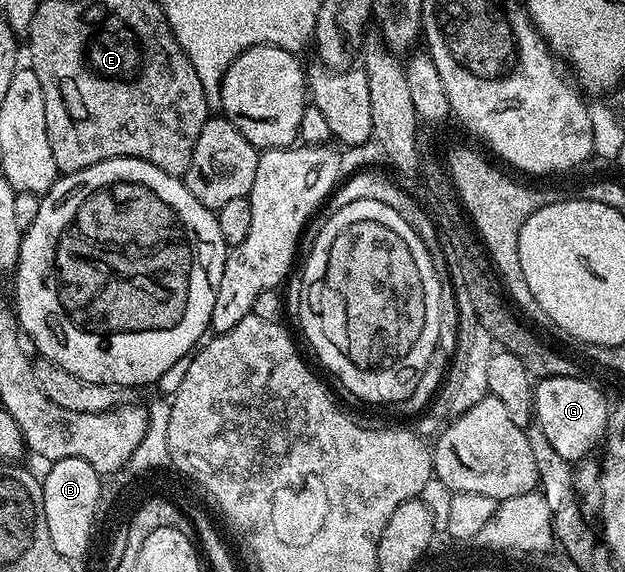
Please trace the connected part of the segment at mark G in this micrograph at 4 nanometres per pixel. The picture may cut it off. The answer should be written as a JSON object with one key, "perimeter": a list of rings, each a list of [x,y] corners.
{"perimeter":[[[544,377],[535,386],[534,420],[545,433],[549,444],[570,463],[578,463],[595,449],[595,444],[604,440],[607,432],[609,404],[603,393],[591,381],[577,377]]]}

